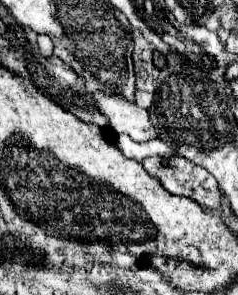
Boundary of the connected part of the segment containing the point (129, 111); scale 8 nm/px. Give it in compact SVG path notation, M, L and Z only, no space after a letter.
M95 91L93 97L97 109L111 121L111 129L115 133L125 133L139 143L159 137L151 123L149 109L143 109L121 95L109 95L105 91Z

